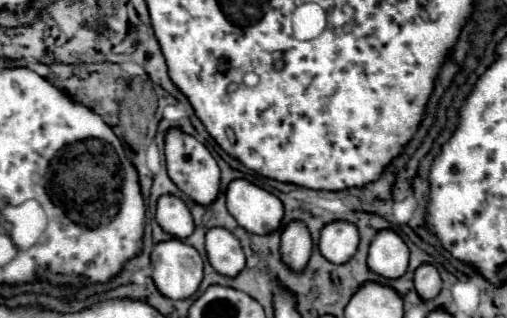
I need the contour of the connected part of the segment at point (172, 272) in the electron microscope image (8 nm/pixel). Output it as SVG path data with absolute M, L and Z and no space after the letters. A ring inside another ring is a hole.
M180 239L158 243L150 263L156 289L168 299L190 299L202 283L202 257Z

